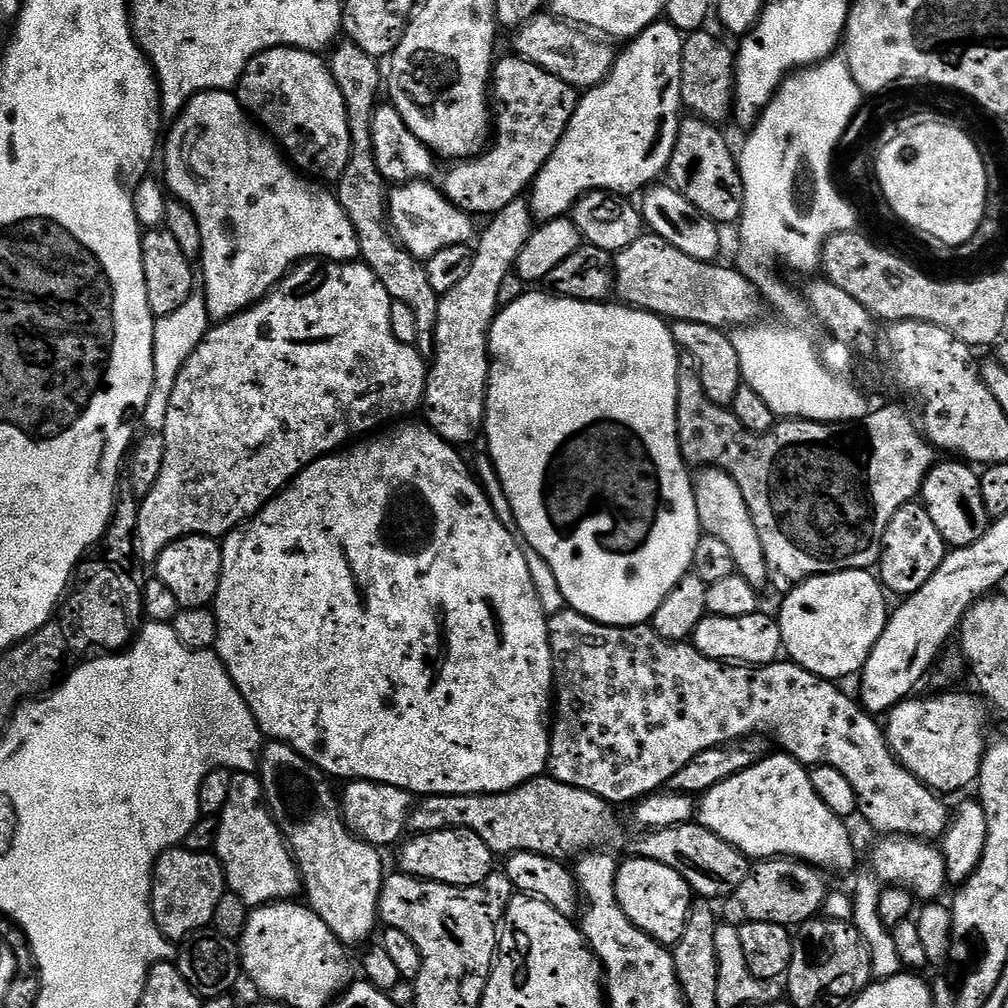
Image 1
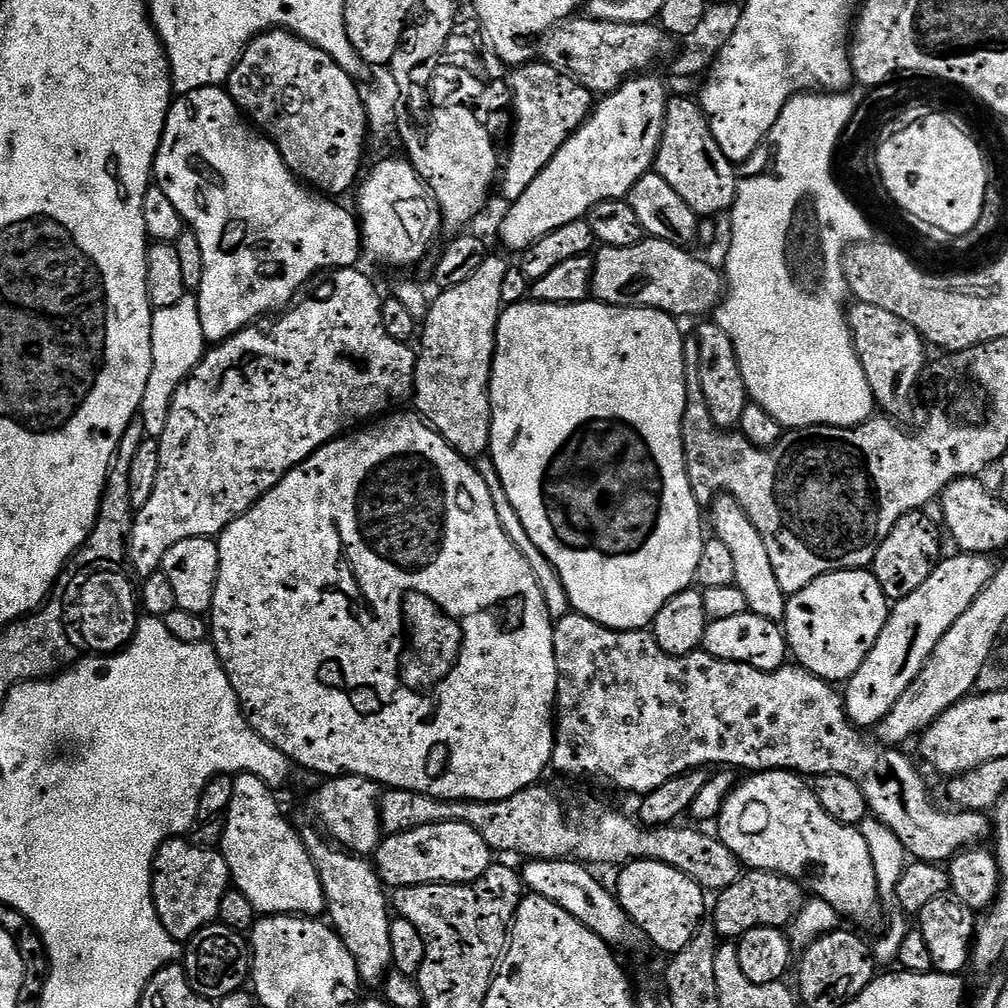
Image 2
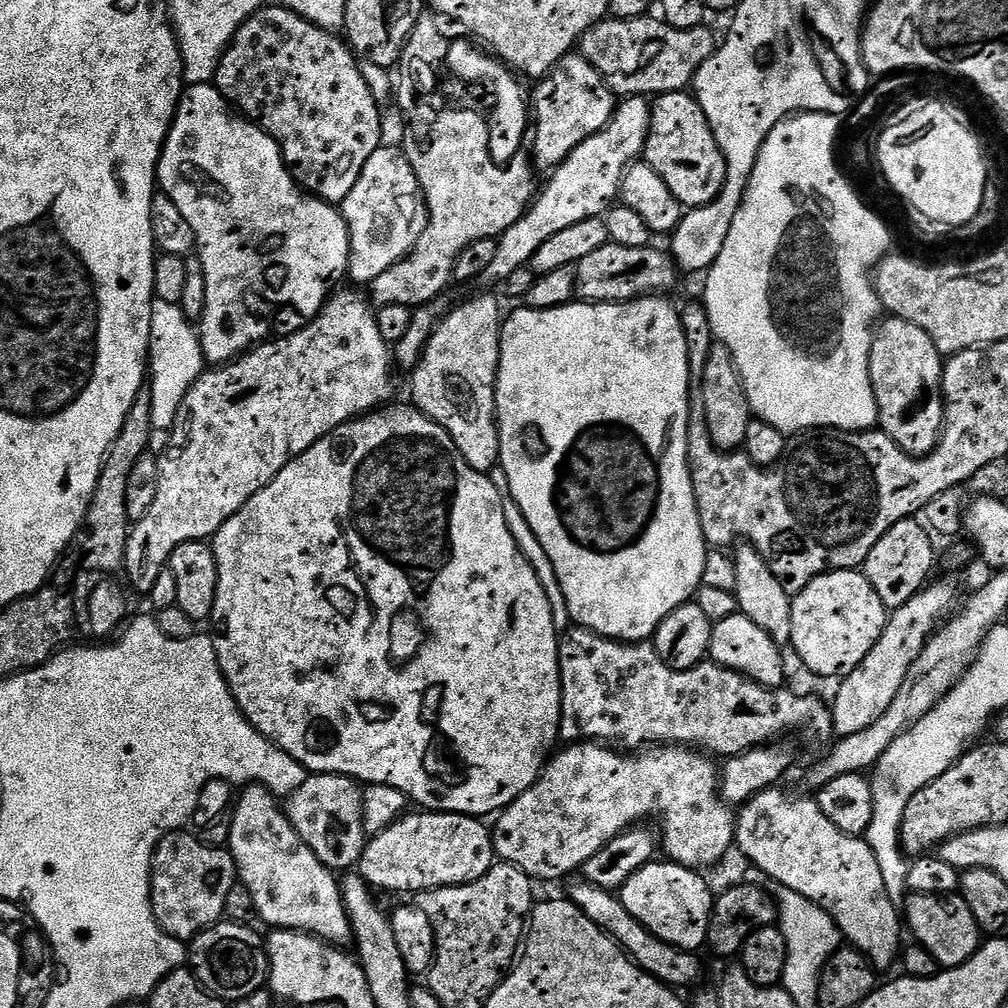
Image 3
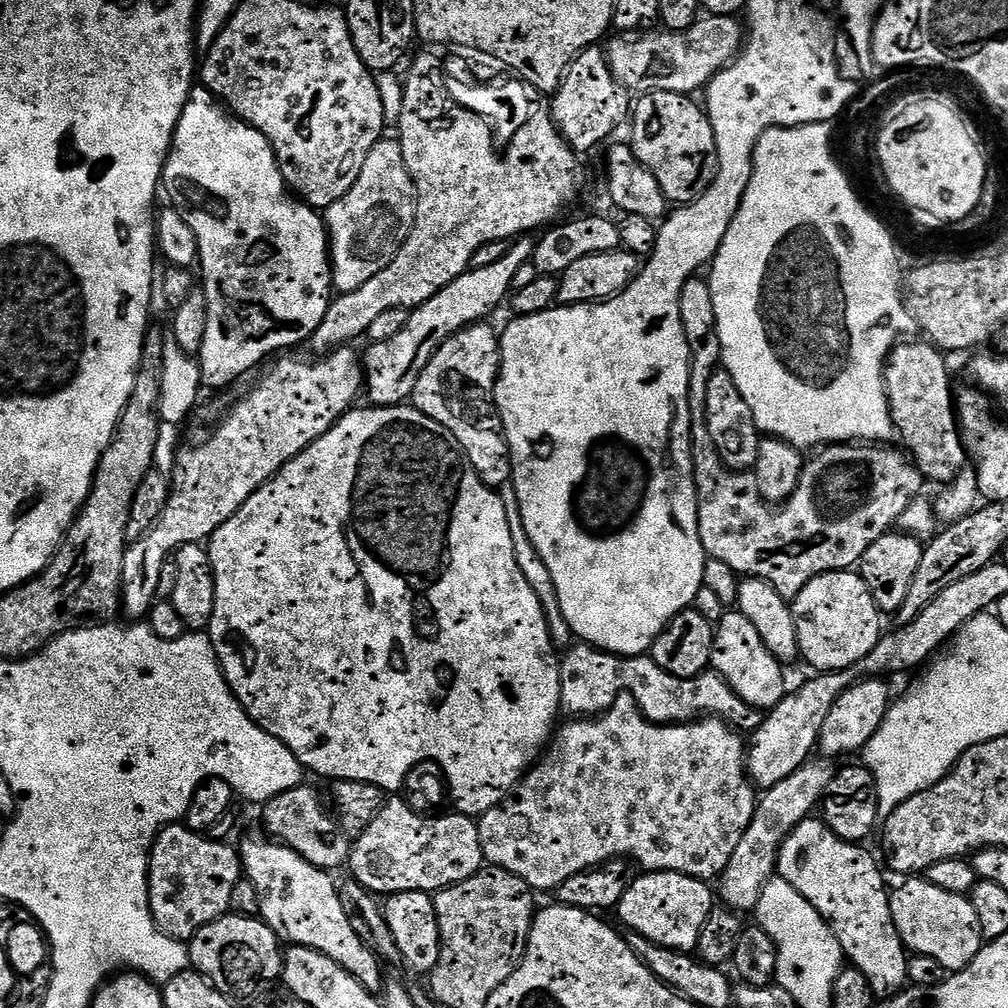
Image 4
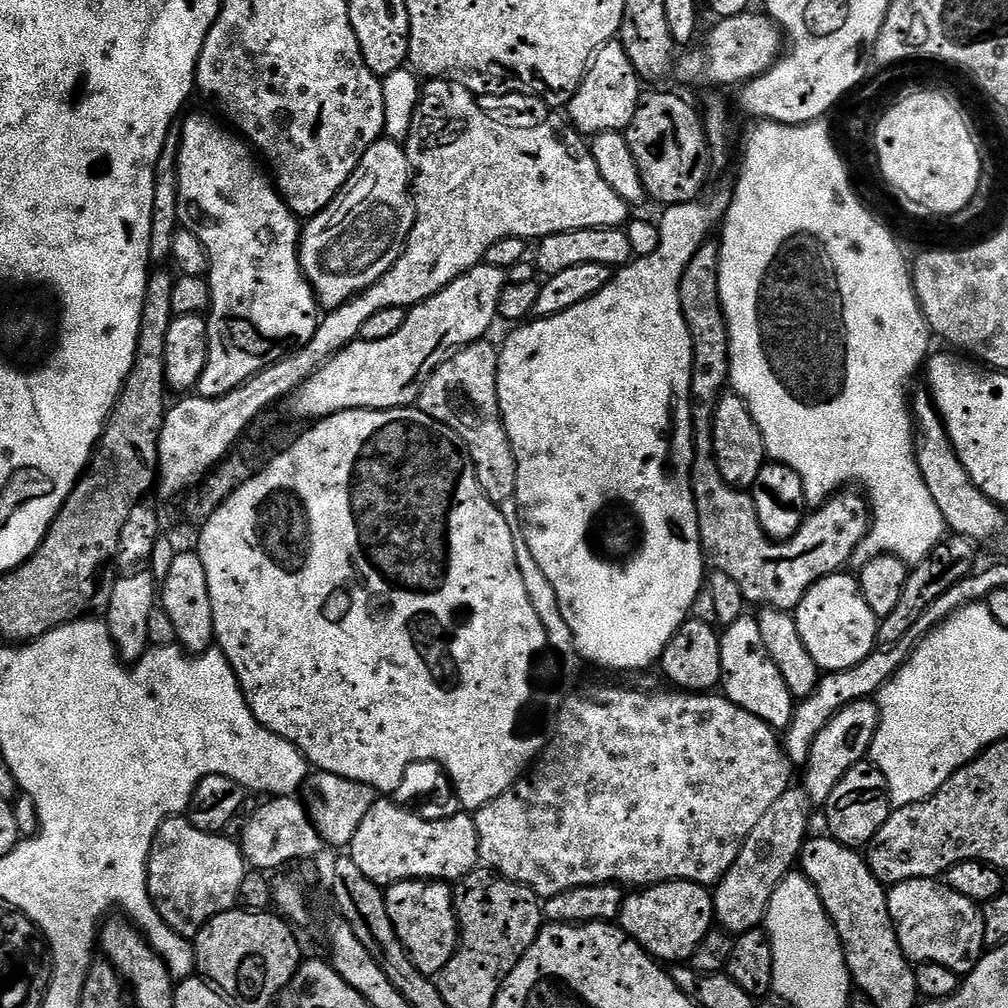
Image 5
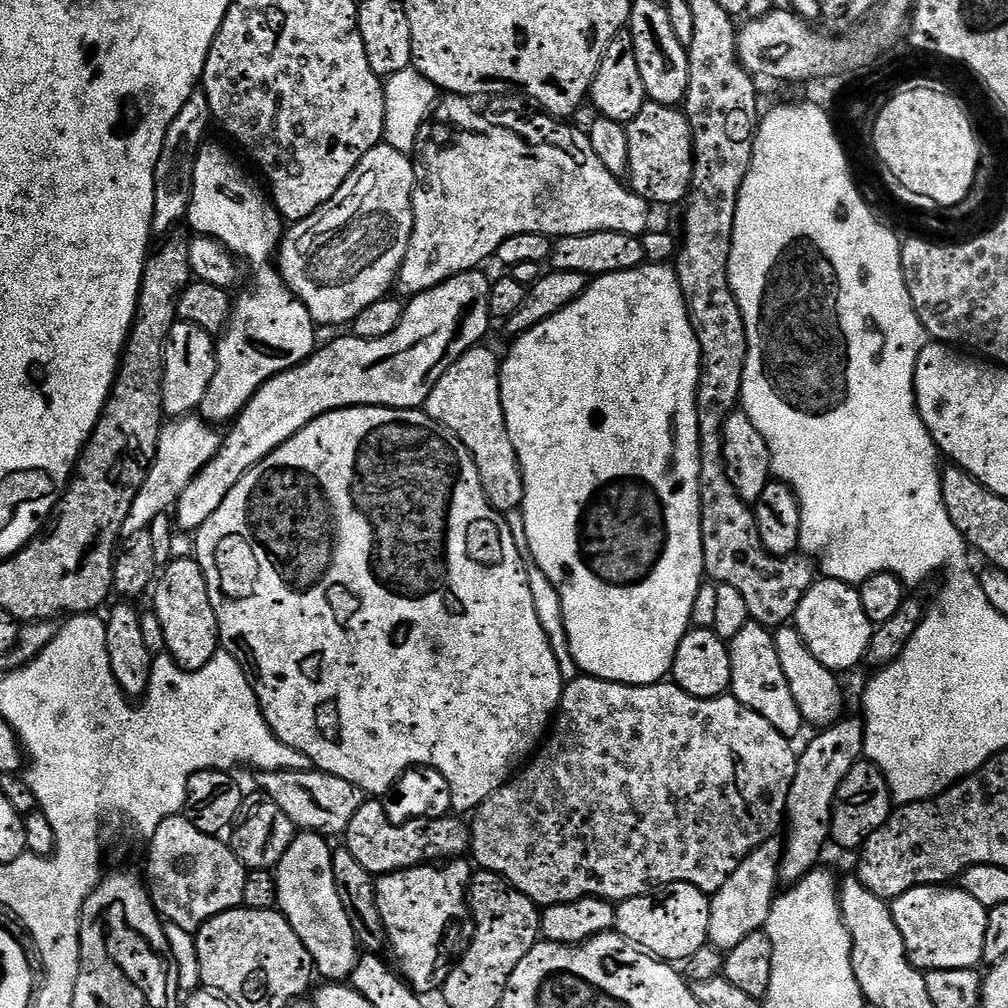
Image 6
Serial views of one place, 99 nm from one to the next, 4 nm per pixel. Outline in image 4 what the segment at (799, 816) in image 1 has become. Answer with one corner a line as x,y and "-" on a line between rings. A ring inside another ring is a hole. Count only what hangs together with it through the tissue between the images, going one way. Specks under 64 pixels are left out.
820,818
800,823
780,848
779,879
790,882
822,914
842,946
847,963
862,970
878,998
891,998
909,983
910,952
891,917
889,893
876,860
859,843
838,838

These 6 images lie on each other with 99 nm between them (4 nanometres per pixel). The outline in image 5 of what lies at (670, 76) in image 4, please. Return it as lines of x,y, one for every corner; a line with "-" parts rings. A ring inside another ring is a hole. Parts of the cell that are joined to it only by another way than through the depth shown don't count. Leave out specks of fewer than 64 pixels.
749,10
742,14
734,14
733,16
717,19
715,21
716,25
709,30
708,37
704,40
704,48
693,47
691,50
688,50
693,50
693,52
688,52
685,56
683,53
675,61
675,79
680,79
684,84
736,84
735,86
743,86
754,77
761,76
764,72
770,71
782,55
782,49
786,44
786,37
780,31
779,26
772,21
771,16
763,11
760,11
761,13
756,11

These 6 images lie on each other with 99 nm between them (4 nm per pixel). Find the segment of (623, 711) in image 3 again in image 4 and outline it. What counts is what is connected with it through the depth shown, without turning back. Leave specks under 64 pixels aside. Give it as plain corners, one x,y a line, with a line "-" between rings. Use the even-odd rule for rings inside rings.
583,642
577,643
563,653
560,661
560,702
567,711
568,708
572,711
573,717
595,718
610,706
614,706
616,699
625,694
631,694
636,700
637,708
648,720
653,720
656,724
686,724
689,720
719,718
733,728
751,734
755,732
762,719
761,709
744,702
714,670
703,672
694,678
678,678
662,670
662,666
658,666
658,662
654,662
651,655
618,656
614,652
605,652
602,648
594,648
591,644

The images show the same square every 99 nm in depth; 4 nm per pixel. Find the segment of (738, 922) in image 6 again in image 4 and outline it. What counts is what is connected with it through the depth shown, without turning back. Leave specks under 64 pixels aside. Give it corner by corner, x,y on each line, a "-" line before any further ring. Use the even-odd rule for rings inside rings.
828,758
809,759
807,764
802,765
798,770
794,770
794,774
790,774
790,778
786,778
783,782
778,782
778,786
767,789
756,801
756,813
750,822
750,826
746,830
746,834
742,834
742,842
738,842
738,850
734,850
734,858
730,858
730,862
726,866
724,875
719,877
720,892
718,888
718,896
720,896
725,905
732,911
741,914
751,913
758,906
758,898
762,898
762,890
766,886
766,882
773,879
777,875
778,865
780,862
780,848
786,842
788,835
797,828
800,823
809,819
813,815
812,812
821,807
826,790
830,786
830,782
836,776
838,771
837,765

